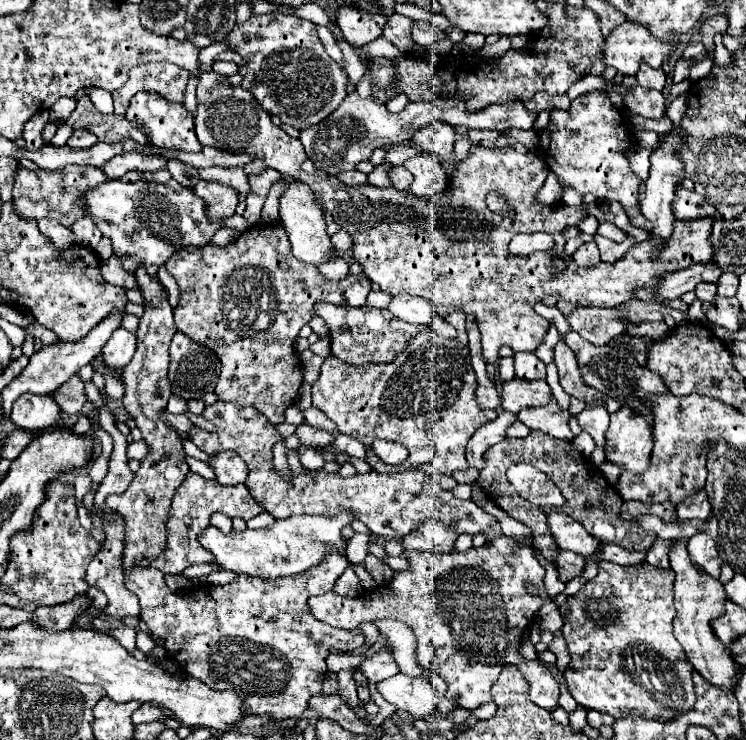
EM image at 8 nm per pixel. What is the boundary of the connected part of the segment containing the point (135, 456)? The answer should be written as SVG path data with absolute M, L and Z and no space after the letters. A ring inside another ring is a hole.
M138 440L138 442L130 442L128 444L128 460L142 460L144 458L144 452L148 452L148 446L144 444L144 440Z

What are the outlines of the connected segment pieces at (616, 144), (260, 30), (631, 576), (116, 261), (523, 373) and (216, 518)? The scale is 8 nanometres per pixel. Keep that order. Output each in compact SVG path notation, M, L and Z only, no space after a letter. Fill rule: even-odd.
M600 90L586 92L586 94L578 96L576 100L572 100L572 106L568 110L552 110L550 112L550 124L548 124L546 132L542 130L538 134L540 136L538 156L544 158L548 168L556 174L560 188L574 188L580 194L592 192L598 200L612 200L614 198L626 208L626 214L628 214L632 226L648 228L648 222L640 216L640 210L630 210L630 208L638 208L638 184L640 184L640 180L632 174L628 160L624 156L624 152L632 146L632 142L626 138L626 132L628 132L628 124L624 124L620 110L618 108L614 110L608 94L600 92Z
M268 12L262 16L252 14L250 20L246 20L240 26L234 26L232 32L228 32L226 40L230 42L230 50L244 56L246 66L240 66L242 74L242 88L252 92L254 98L272 114L282 118L284 124L290 124L298 130L304 130L308 126L314 126L322 122L330 112L334 112L340 102L346 96L346 72L326 54L322 40L318 38L316 24L310 20L302 20L298 16L280 14L280 12Z
M600 562L596 578L586 582L582 590L568 596L568 612L564 614L564 640L568 644L570 664L564 672L568 690L574 700L588 708L606 712L614 718L648 716L658 720L672 720L694 706L696 694L692 684L692 664L688 664L680 642L672 634L674 610L674 572L650 564L618 566Z
M112 254L106 262L102 262L102 278L106 282L112 282L112 284L118 284L122 288L136 288L136 280L132 276L132 272L126 272L124 266L122 266L122 258L118 258L116 254Z
M516 352L514 366L516 366L516 378L524 378L524 380L546 378L546 364L534 352Z
M212 514L210 524L216 526L216 528L220 528L224 534L226 532L232 532L232 520L228 516L224 516L224 514Z

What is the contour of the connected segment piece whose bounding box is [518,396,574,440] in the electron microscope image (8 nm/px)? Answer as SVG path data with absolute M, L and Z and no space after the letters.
M554 396L550 398L548 404L524 408L518 412L518 420L524 422L528 428L546 432L546 434L560 438L560 440L572 440L574 438L574 434L568 428L568 418L570 418L570 412L562 410Z

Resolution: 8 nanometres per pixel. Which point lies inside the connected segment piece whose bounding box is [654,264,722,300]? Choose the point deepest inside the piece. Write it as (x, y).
(671, 286)

